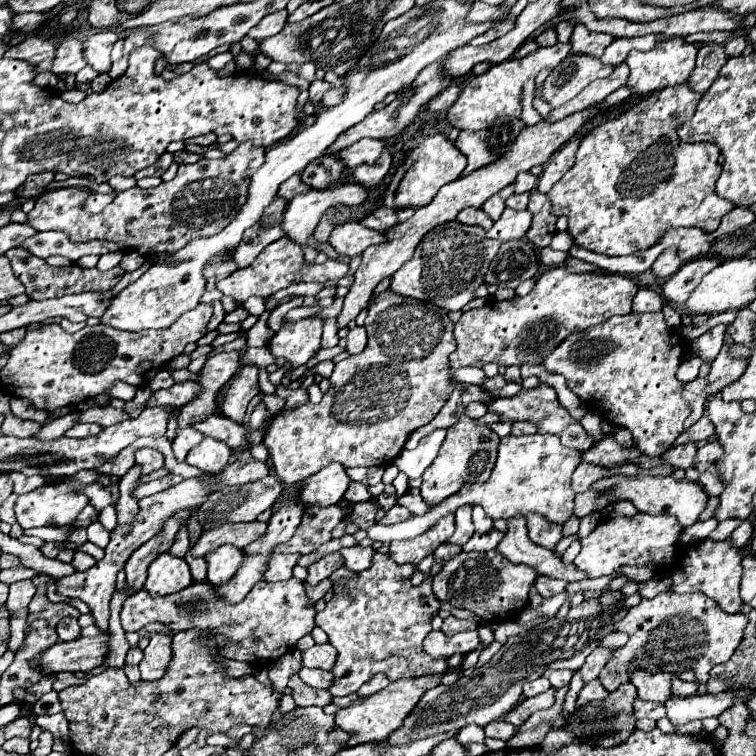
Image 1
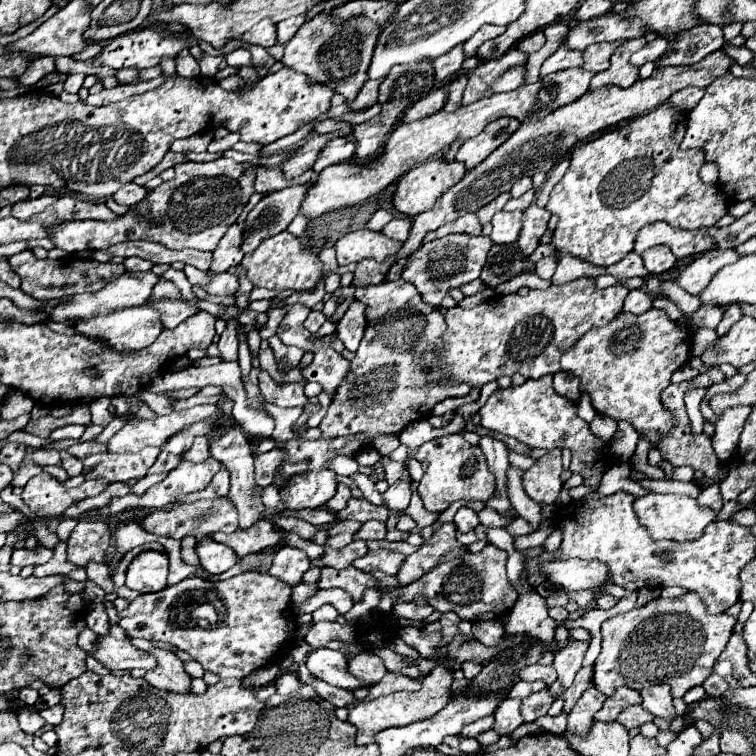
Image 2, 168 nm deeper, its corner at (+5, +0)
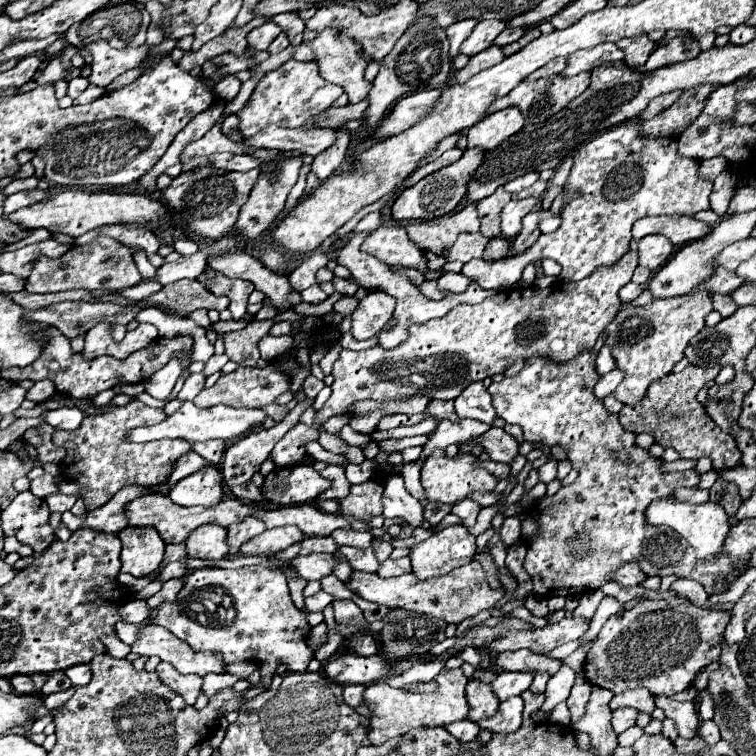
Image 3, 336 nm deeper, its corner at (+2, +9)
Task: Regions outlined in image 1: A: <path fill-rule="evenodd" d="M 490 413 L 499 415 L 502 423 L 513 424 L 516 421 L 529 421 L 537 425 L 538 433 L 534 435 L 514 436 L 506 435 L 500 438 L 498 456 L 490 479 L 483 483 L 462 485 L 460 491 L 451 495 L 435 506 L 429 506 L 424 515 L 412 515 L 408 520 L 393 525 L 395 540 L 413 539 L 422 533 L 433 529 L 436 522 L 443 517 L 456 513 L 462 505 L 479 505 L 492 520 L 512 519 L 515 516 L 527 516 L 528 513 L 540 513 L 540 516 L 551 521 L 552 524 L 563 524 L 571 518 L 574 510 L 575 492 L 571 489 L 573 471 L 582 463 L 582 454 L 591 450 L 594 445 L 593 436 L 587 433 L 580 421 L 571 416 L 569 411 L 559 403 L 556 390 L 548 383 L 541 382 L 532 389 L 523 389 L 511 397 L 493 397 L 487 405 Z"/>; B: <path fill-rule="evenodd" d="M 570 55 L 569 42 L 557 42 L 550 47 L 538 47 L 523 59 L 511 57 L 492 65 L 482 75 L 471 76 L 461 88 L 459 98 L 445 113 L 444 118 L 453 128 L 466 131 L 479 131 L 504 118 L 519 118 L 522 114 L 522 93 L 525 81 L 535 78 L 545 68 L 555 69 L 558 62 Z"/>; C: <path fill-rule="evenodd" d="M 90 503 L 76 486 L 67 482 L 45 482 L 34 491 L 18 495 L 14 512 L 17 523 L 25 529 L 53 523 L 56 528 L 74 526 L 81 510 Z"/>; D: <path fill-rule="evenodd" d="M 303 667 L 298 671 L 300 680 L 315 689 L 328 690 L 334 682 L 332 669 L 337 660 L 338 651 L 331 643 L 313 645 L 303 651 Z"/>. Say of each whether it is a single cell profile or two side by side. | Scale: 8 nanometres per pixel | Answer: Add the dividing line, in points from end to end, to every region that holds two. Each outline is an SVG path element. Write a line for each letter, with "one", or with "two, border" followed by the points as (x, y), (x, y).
A: two, border (538, 433), (555, 434), (563, 445), (575, 448), (581, 454)
B: one
C: one
D: two, border (303, 666), (317, 668), (331, 671)

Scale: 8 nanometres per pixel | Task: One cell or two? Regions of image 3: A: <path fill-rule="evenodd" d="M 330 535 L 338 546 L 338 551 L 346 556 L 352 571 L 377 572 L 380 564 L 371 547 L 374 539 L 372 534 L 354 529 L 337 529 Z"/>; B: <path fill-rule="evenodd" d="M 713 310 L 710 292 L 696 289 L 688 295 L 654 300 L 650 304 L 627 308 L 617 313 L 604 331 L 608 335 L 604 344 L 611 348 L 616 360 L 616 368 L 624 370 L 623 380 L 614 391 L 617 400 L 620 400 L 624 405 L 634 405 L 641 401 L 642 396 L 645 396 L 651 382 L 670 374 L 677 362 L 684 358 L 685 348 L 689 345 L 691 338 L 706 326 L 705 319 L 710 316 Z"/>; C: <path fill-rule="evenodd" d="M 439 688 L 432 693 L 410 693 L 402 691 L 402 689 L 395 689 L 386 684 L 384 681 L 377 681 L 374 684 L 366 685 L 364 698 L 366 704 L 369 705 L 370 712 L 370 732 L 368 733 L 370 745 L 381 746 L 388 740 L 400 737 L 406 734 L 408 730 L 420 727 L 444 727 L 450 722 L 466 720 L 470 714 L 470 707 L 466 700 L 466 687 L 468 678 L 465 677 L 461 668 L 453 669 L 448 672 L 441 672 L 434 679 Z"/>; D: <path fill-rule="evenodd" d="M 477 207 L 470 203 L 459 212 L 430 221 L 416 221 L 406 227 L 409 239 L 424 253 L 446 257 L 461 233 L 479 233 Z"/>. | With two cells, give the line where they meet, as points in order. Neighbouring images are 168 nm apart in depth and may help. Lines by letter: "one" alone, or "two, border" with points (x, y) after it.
A: two, border (338, 547), (342, 545), (370, 547)
B: one
C: one
D: one

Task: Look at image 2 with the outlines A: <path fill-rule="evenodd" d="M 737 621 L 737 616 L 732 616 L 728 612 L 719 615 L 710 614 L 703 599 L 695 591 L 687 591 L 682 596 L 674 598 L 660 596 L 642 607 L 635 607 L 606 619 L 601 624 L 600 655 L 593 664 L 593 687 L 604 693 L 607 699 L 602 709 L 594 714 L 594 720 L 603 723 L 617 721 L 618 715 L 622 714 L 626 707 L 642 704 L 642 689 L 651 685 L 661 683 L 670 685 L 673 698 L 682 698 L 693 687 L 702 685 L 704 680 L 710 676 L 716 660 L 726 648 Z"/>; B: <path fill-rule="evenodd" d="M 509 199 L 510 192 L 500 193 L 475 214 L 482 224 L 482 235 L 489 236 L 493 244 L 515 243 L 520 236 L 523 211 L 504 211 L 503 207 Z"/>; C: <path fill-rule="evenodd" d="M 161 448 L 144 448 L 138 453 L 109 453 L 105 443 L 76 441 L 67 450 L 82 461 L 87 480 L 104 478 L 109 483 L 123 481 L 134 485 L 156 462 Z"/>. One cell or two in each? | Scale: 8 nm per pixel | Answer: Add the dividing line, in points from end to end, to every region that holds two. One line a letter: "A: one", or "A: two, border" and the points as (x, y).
A: two, border (640, 692), (634, 688), (620, 686), (607, 697)
B: two, border (502, 210), (500, 209), (490, 219), (491, 231), (489, 236)
C: one

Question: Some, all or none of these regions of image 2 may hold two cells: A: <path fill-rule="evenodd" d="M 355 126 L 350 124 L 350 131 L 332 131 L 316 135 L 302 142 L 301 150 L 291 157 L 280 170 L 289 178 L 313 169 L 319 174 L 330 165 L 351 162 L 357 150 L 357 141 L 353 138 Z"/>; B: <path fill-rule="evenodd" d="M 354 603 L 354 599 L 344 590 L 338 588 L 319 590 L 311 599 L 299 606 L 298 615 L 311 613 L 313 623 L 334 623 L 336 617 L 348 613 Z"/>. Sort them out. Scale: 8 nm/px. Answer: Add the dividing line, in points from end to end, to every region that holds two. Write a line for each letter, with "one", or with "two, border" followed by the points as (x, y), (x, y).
A: two, border (351, 137), (349, 135), (342, 135), (334, 138), (317, 155), (312, 168)
B: two, border (311, 613), (327, 603), (331, 604), (339, 613)

